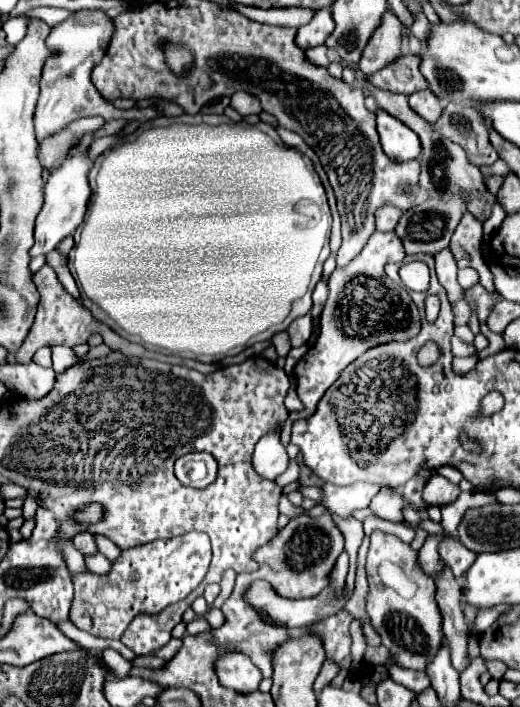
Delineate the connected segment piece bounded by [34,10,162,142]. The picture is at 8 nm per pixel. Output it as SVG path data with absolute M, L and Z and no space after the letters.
M80 10L66 22L52 28L48 36L48 46L56 54L48 58L44 66L44 74L40 82L40 98L34 112L34 128L36 128L38 142L58 134L72 120L84 116L100 116L106 122L122 118L122 120L136 119L144 123L162 115L152 106L142 109L133 107L129 110L114 108L112 102L104 100L100 92L94 88L90 74L92 68L100 62L100 56L104 56L104 48L108 46L110 38L112 38L112 18L102 10Z

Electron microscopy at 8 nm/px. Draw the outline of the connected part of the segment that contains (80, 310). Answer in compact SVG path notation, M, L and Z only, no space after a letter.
M42 266L34 276L32 276L38 292L40 292L40 304L38 304L38 312L36 312L36 320L28 332L28 336L24 338L22 346L12 354L8 354L8 362L16 362L16 364L28 364L28 360L32 360L34 352L42 346L56 346L56 344L64 344L68 348L86 342L92 334L100 334L104 344L114 351L124 352L125 356L136 356L136 358L156 358L158 352L148 352L146 348L140 348L138 344L132 344L127 339L122 338L112 328L108 328L106 324L102 324L100 320L96 320L92 316L92 312L82 306L80 300L76 300L74 296L70 296L64 286L58 282L54 270L50 266Z

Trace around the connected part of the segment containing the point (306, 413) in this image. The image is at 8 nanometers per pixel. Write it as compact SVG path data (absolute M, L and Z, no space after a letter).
M374 232L362 252L344 268L336 268L330 276L328 300L320 316L320 334L312 350L294 368L298 398L304 402L302 412L292 412L282 428L282 446L290 444L292 424L300 418L310 418L324 392L336 382L340 372L352 364L366 350L388 344L406 342L420 332L420 312L408 292L390 280L384 272L386 262L400 262L404 258L400 238L394 232Z

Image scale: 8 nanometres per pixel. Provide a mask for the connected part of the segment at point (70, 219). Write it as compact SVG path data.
M82 152L80 156L66 158L48 178L44 186L44 204L36 218L36 230L34 230L34 246L30 250L30 256L48 254L52 248L58 246L62 238L68 234L74 234L74 230L82 224L84 212L88 206L88 200L92 196L92 188L88 184L88 172L90 172L90 158L88 152Z

